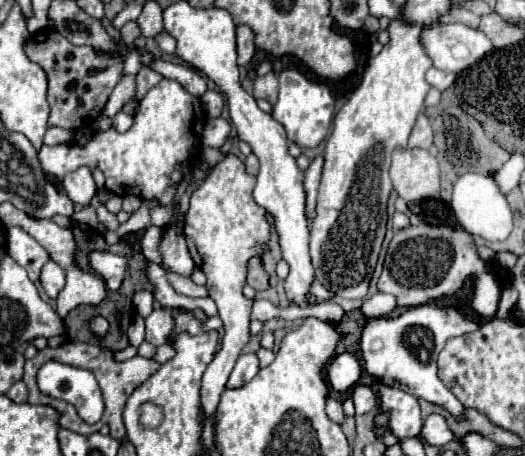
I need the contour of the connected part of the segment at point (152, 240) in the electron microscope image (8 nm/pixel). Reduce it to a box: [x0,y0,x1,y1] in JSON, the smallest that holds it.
[140,227,162,265]

